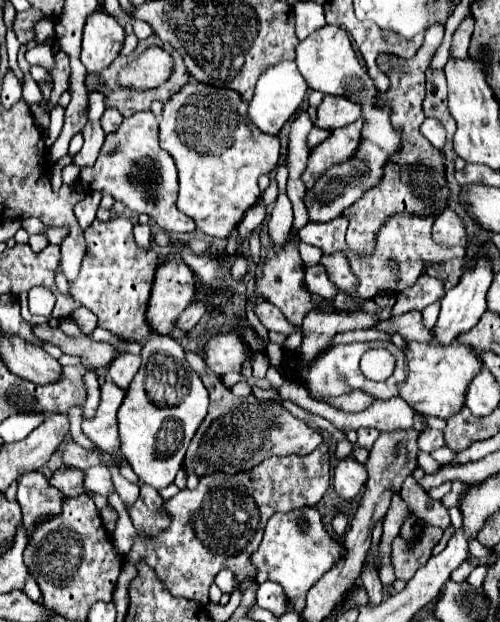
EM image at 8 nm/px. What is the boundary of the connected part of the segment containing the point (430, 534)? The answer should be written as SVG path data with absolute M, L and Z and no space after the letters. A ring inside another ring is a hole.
M426 526L424 536L420 536L416 546L404 546L404 540L396 538L392 544L392 564L396 570L396 578L410 580L416 570L430 558L430 550L438 542L438 528Z

